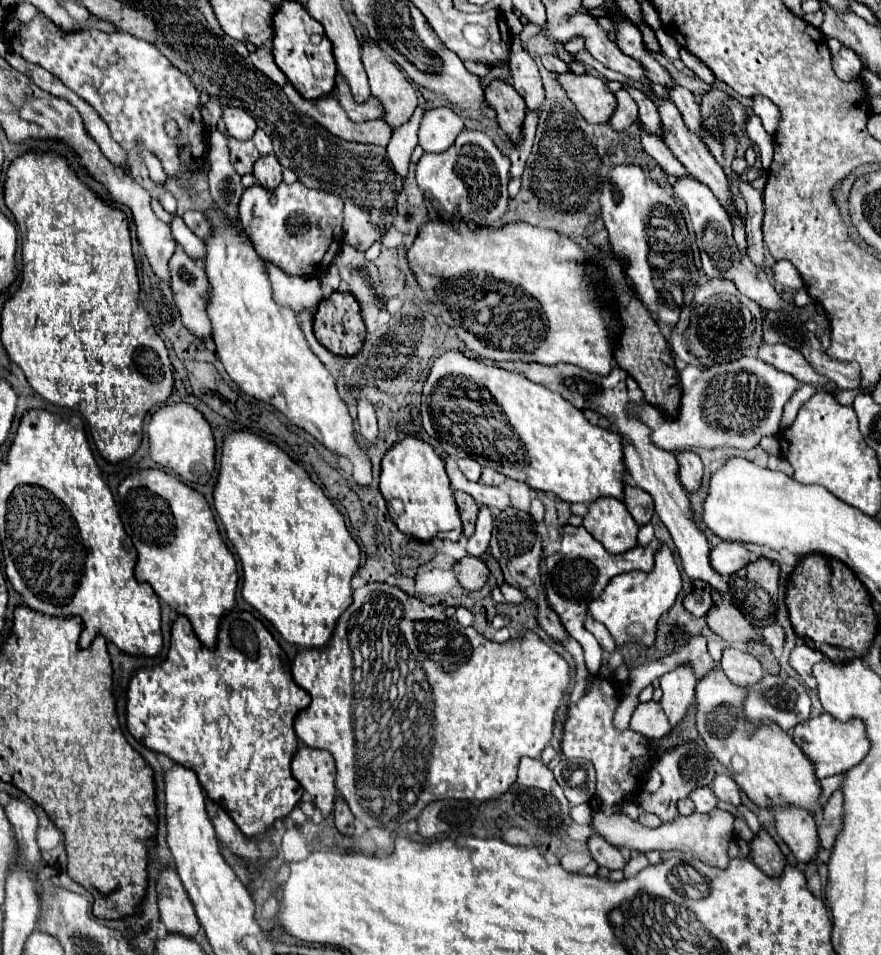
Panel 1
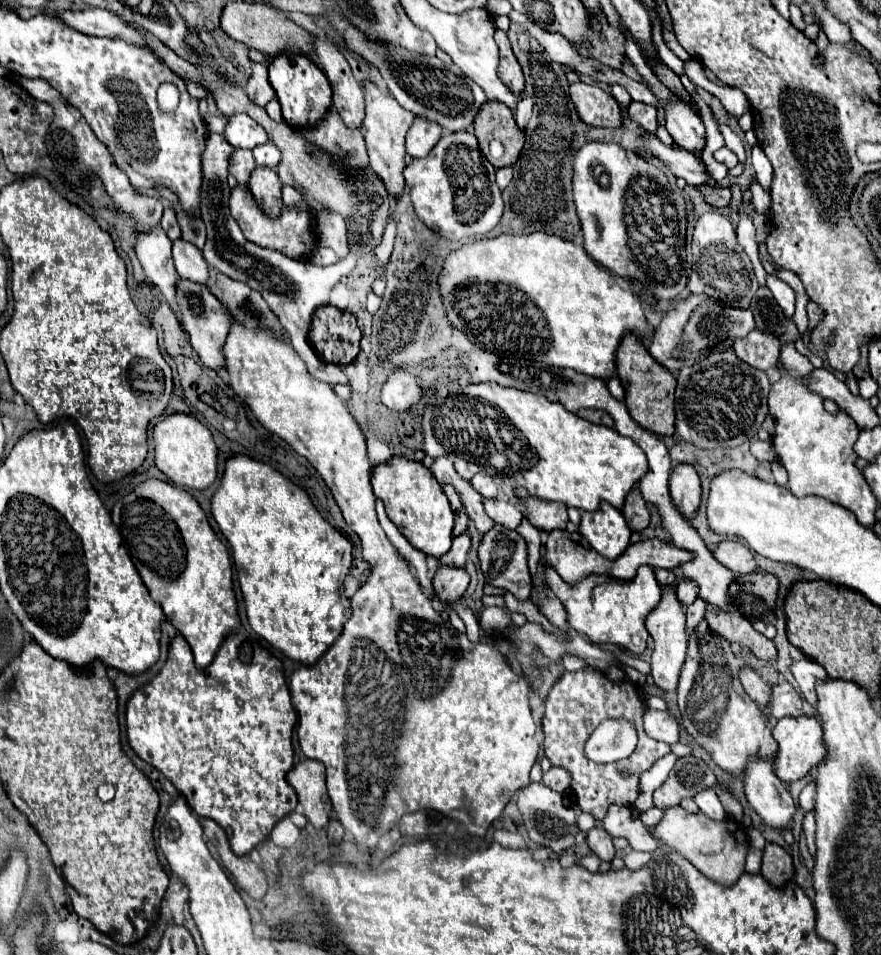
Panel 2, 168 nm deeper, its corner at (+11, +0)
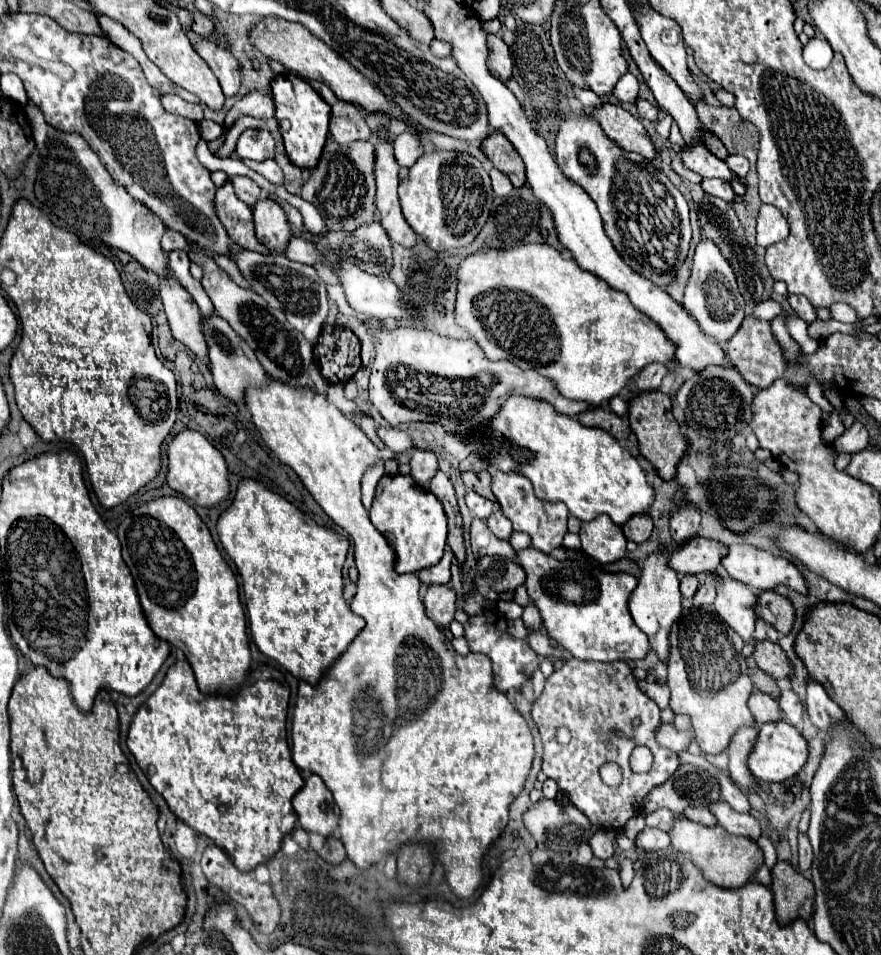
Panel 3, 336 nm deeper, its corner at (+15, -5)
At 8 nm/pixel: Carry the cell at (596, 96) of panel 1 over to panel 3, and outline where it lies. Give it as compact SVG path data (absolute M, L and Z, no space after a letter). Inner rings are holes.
M602 104L602 106L592 106L588 114L592 114L602 126L602 130L606 132L606 136L618 142L618 146L622 146L624 150L638 152L648 160L656 156L656 150L642 122L634 118L630 112L626 112L624 108L616 104Z

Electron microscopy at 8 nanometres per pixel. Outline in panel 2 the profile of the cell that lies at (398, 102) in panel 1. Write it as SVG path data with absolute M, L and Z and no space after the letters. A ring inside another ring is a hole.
M366 81L364 95L366 95L366 119L364 119L366 133L364 133L364 137L366 137L366 145L368 145L370 167L386 185L386 191L390 193L390 197L394 197L398 201L402 197L402 191L404 191L404 177L402 177L404 155L406 155L404 135L408 133L408 129L414 121L414 113L402 109L390 93L382 93L370 81Z

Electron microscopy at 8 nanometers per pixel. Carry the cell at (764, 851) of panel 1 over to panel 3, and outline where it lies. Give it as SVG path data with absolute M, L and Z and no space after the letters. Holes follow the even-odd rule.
M782 860L774 864L770 874L772 874L770 890L774 894L778 922L784 926L796 918L808 920L812 916L814 884L808 878L804 878L790 862Z

